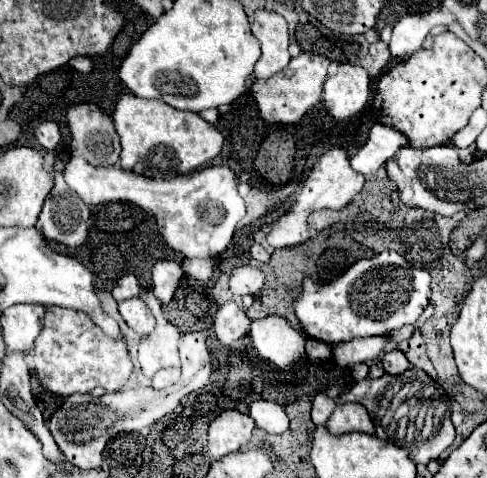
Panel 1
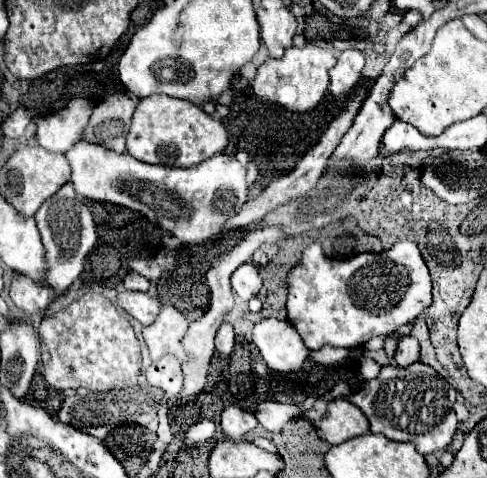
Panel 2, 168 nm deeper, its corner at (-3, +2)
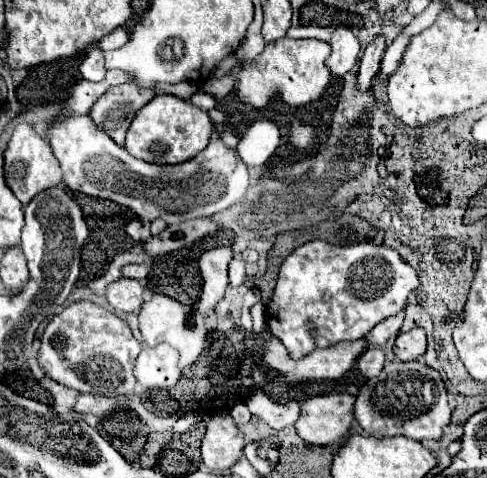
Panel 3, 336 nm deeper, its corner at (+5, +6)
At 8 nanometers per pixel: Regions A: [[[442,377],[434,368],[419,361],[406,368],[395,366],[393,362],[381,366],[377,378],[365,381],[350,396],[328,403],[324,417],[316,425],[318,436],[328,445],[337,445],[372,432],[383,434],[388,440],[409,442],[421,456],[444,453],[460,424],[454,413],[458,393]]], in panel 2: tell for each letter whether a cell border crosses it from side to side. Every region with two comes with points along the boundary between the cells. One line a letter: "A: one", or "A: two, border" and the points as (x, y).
A: two, border (344, 398), (351, 401), (364, 414), (370, 431)

